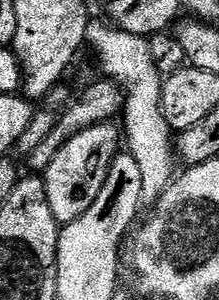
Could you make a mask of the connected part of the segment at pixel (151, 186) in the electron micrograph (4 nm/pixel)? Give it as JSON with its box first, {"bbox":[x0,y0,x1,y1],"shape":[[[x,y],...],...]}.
{"bbox":[86,20,176,204],"shape":[[[91,20],[86,29],[87,47],[94,49],[98,62],[102,65],[101,73],[110,81],[118,83],[126,92],[126,130],[124,126],[124,142],[128,152],[140,164],[140,173],[144,180],[143,199],[153,204],[165,192],[175,177],[176,142],[172,137],[170,125],[162,111],[163,75],[159,74],[152,60],[152,48],[149,38],[132,36],[132,32],[124,32],[109,21]]]}

